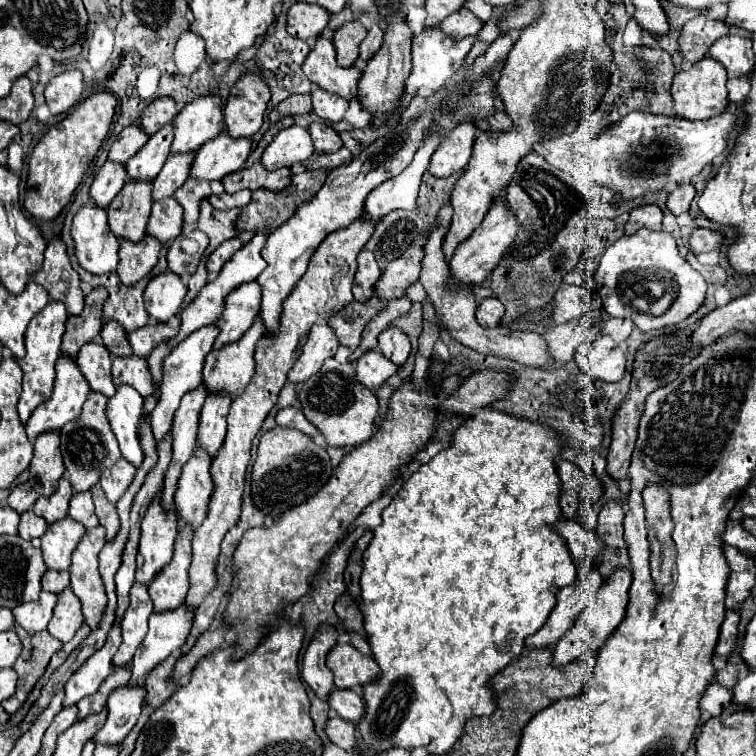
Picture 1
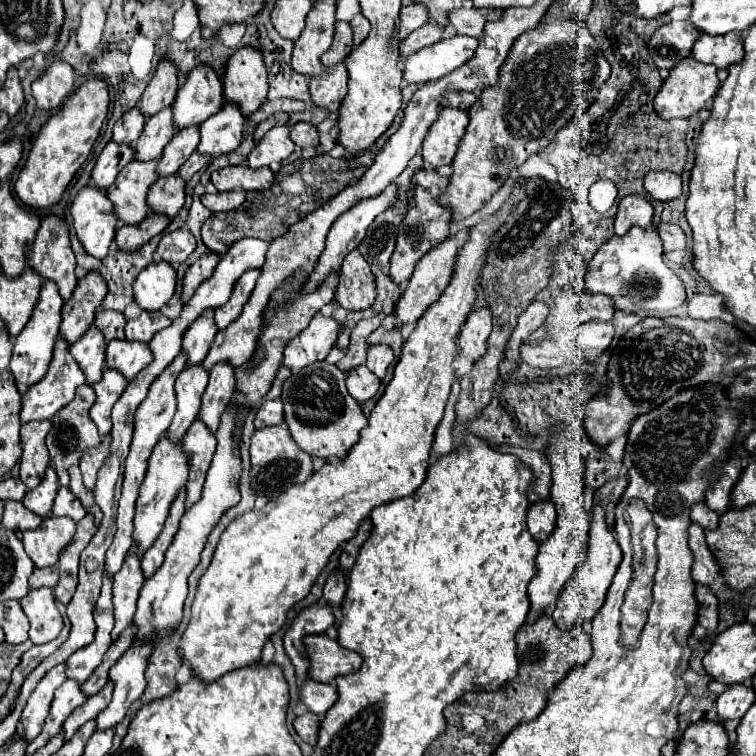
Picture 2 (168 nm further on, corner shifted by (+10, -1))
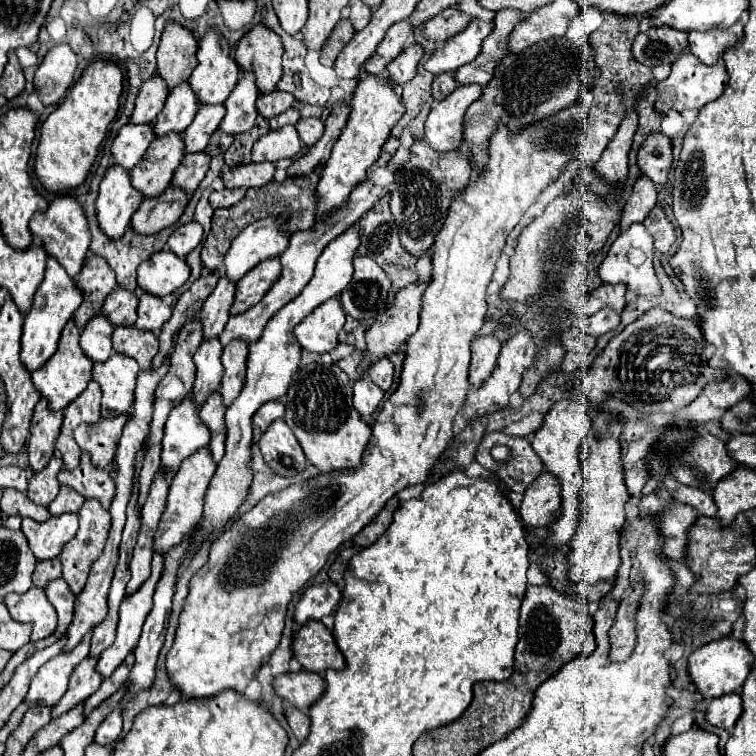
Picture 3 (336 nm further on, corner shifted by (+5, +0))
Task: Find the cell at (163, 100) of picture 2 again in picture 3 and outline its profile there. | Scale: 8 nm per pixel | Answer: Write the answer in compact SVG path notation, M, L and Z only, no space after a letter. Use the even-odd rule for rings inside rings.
M167 21L157 49L157 65L159 75L167 81L169 89L191 77L197 65L197 43L199 41L191 29L175 21Z

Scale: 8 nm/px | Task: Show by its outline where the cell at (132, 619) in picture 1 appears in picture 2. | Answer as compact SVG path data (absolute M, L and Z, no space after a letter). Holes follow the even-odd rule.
M134 546L130 548L122 570L114 576L114 616L116 616L116 626L112 630L112 642L126 630L132 620L134 620L134 610L136 610L136 600L142 588L142 570L140 570L140 558L134 554Z

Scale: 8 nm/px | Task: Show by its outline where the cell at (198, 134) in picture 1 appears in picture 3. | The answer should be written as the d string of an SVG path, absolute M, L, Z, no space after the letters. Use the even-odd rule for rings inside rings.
M209 29L199 41L197 49L199 65L189 77L199 103L221 105L239 81L241 69L231 57L231 47L227 39L217 29Z

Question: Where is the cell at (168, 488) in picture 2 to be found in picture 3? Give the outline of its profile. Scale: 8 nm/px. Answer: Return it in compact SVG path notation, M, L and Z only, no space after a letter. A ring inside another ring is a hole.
M187 395L169 415L165 423L163 451L161 463L167 475L173 475L181 461L193 455L199 447L205 447L209 441L207 425L199 421L199 405L195 405L193 397Z

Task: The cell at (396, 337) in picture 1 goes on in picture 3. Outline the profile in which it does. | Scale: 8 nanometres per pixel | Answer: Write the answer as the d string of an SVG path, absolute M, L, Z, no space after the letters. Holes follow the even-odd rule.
M381 359L377 361L371 369L369 369L369 379L383 391L389 391L393 385L393 363L389 359Z

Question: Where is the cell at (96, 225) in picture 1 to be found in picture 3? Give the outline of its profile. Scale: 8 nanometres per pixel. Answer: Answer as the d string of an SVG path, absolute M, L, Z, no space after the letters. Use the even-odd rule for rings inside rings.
M113 165L107 169L97 197L97 219L101 231L119 239L131 223L131 215L139 209L143 195L131 185L131 175L127 169Z

